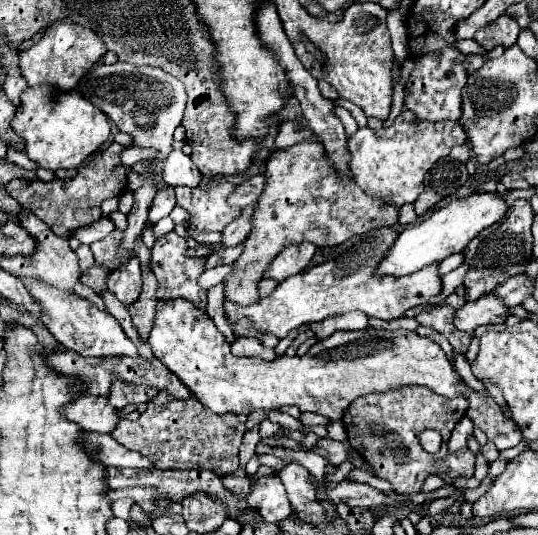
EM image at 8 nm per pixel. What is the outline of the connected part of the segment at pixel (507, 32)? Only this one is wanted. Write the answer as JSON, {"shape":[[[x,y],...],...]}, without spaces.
{"shape":[[[501,16],[497,18],[489,28],[477,32],[473,38],[485,48],[485,50],[493,50],[495,46],[503,46],[509,48],[517,42],[521,28],[517,26],[515,20],[511,20],[509,16]]]}

